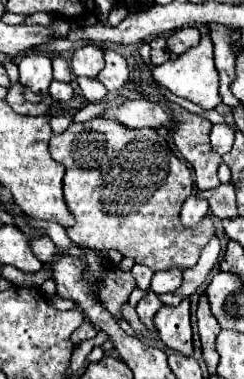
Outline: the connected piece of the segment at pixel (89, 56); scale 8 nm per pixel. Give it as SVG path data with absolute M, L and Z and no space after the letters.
M85 46L73 52L71 58L71 72L81 78L97 78L97 74L103 70L103 52L95 46Z

